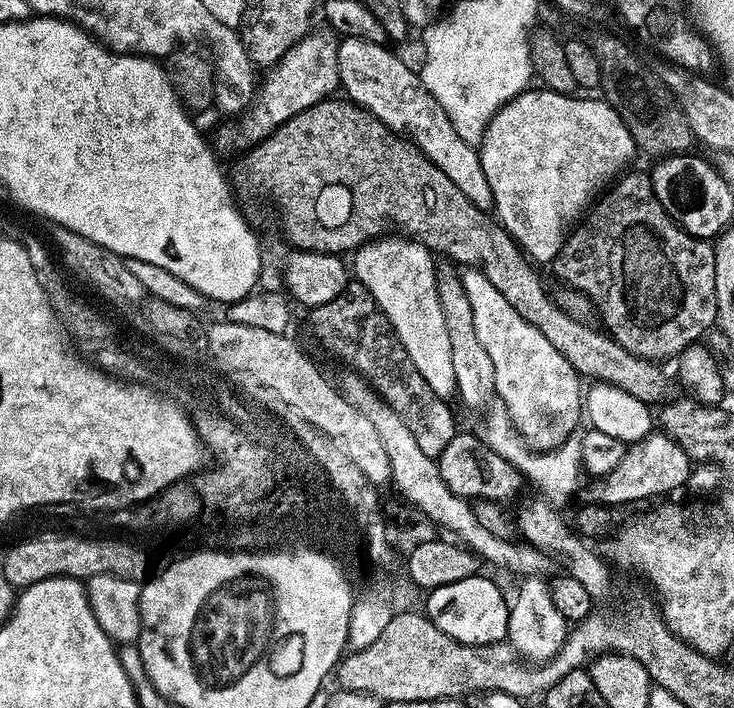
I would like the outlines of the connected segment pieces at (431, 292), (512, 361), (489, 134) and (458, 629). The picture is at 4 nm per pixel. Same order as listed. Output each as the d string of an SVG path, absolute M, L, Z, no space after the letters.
M392 234L360 248L354 259L355 279L370 290L374 302L378 302L394 326L406 354L410 354L410 362L414 362L414 366L418 366L418 374L426 378L426 386L430 386L438 398L451 401L457 395L454 353L450 350L446 314L442 314L442 302L438 298L437 257L416 239Z
M468 270L463 273L462 279L466 298L470 300L470 306L474 310L474 326L478 326L478 338L482 346L486 346L486 354L490 354L490 362L494 362L497 397L506 406L511 424L524 436L533 453L555 452L556 449L564 447L573 439L572 435L575 434L576 427L580 424L580 416L582 420L582 413L586 408L582 388L580 392L582 377L543 334L519 316L518 311L506 302L506 298L486 278L486 274Z
M529 90L523 92L517 100L510 101L510 103L493 118L484 135L484 142L479 145L478 151L480 161L482 162L482 170L486 174L486 182L490 182L490 190L494 194L494 212L498 217L499 223L537 265L551 265L560 256L560 252L564 248L564 243L567 242L570 233L581 223L585 213L593 207L597 197L599 197L617 177L629 171L630 165L628 165L628 163L630 163L635 156L638 156L638 149L634 138L630 134L630 130L624 125L624 119L603 99L592 100L596 98L584 98L588 100L576 100L577 97L575 95L563 96L560 93L549 90L536 91L537 90Z
M479 574L450 586L442 586L427 597L426 615L434 622L434 626L438 626L438 630L442 630L442 634L450 634L450 638L474 646L503 644L507 641L509 597L507 600L503 590L485 576Z

